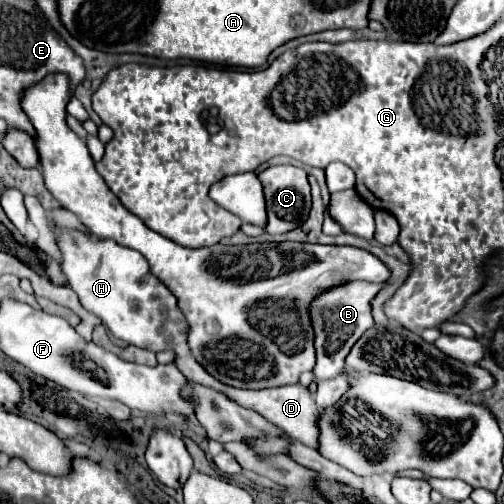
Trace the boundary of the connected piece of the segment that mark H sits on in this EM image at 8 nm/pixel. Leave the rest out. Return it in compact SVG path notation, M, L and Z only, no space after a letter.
M62 232L58 238L58 248L62 250L62 256L64 256L62 272L70 288L78 294L82 306L88 312L96 314L116 338L120 338L126 344L150 350L154 354L164 350L174 350L176 346L174 340L182 340L182 342L188 340L190 324L178 306L178 298L166 288L162 280L158 280L150 272L150 264L146 262L146 258L142 258L142 254L114 244L114 240L98 240L82 232Z

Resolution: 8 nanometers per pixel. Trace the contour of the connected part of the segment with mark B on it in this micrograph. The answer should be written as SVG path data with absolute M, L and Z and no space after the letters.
M350 280L338 286L332 286L324 292L320 292L310 302L310 322L314 328L314 346L316 346L316 366L314 366L314 382L336 378L344 370L344 358L348 356L350 348L356 344L356 340L372 328L374 316L372 316L372 300L376 294L386 286L386 282L372 284L364 280Z

